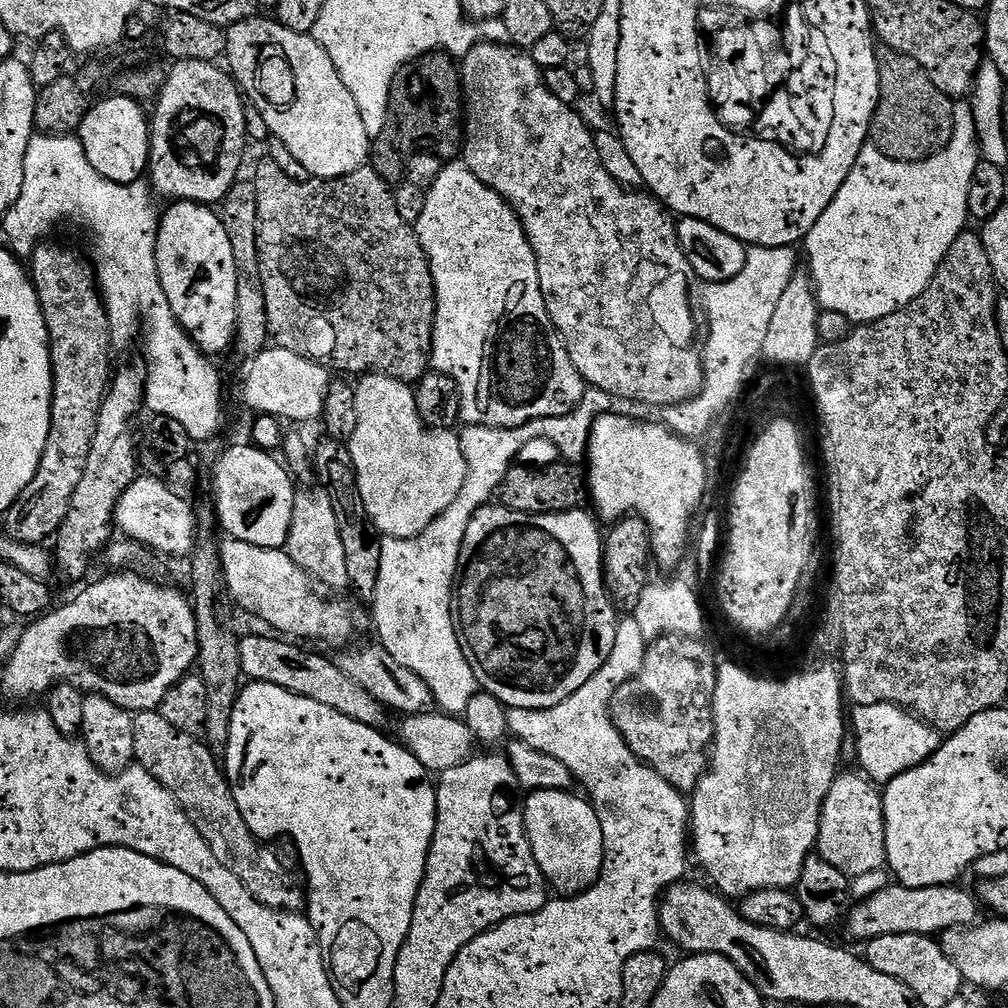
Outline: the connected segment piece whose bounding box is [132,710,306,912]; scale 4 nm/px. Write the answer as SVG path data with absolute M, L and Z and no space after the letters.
M156 710L135 713L132 720L135 763L145 768L159 784L166 786L170 794L174 794L186 818L190 818L198 834L202 834L206 846L214 850L214 858L218 858L218 862L222 862L222 866L226 866L226 870L230 870L230 874L234 874L234 878L238 878L238 882L242 882L242 886L246 886L246 890L250 890L252 897L262 902L262 906L270 906L283 912L300 912L306 904L305 885L301 881L299 884L298 881L292 880L291 874L284 869L283 862L268 849L271 847L265 846L260 837L255 836L250 830L250 826L246 826L246 818L242 818L242 810L238 810L238 802L234 802L232 785L225 769L212 756L206 744L195 740L190 734L177 732L176 728L170 726L170 722L166 722L166 718L162 718Z

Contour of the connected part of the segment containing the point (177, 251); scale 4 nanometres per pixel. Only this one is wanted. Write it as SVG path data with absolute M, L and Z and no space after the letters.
M178 200L167 205L168 209L163 209L158 220L156 229L156 265L158 274L162 282L162 290L170 302L170 310L174 310L174 318L182 327L190 339L195 342L200 351L209 357L216 358L219 352L224 352L227 348L233 347L236 338L236 303L238 302L238 266L234 266L234 250L230 247L230 238L226 238L226 230L222 226L219 215L211 207L203 204L196 204L193 200Z

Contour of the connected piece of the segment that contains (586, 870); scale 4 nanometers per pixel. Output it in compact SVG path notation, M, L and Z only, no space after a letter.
M572 790L529 791L528 800L526 796L523 801L524 829L528 835L530 850L534 850L534 862L538 862L547 887L560 898L581 896L583 892L596 885L596 880L604 871L604 835L600 815L583 795L575 796L574 793Z

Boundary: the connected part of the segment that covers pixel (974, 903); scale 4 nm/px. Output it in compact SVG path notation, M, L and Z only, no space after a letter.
M893 883L878 894L859 901L847 913L848 932L854 939L867 942L874 938L882 938L886 934L935 937L951 928L969 927L981 919L982 905L969 889L968 893L960 887L943 884L925 888L903 888L900 884Z

